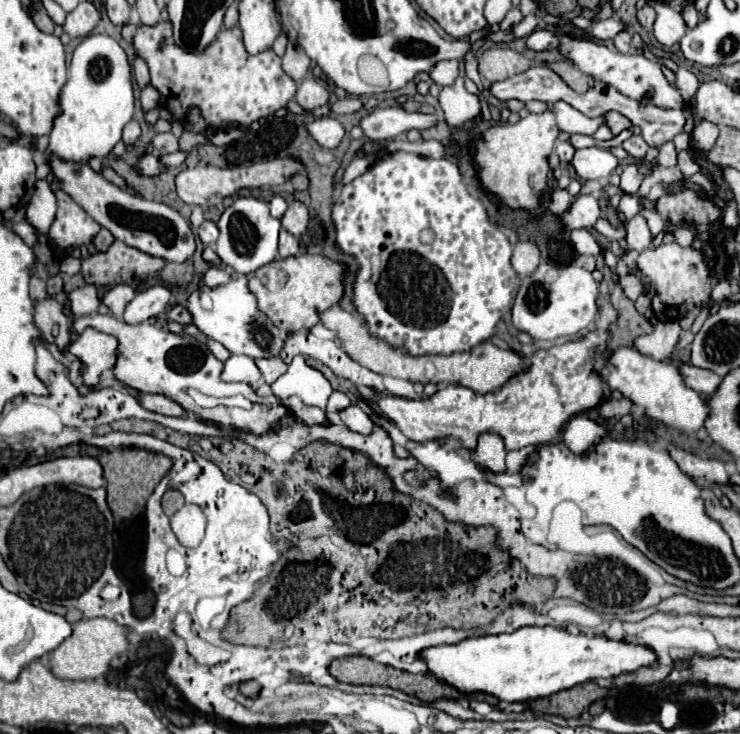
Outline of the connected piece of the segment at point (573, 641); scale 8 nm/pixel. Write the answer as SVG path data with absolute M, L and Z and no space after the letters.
M552 626L522 627L514 633L470 637L454 645L430 647L422 651L422 659L428 663L430 675L456 687L458 691L482 691L508 703L548 697L586 681L594 681L610 689L612 679L620 673L632 673L640 667L652 667L658 663L654 649L646 645L606 637L588 637L582 633L572 635Z

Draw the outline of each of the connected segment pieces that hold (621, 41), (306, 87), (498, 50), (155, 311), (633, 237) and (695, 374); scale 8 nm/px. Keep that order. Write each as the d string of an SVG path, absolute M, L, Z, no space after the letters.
M622 31L614 37L614 45L620 53L630 53L630 41L632 41L632 35L628 31Z
M304 79L298 85L298 91L296 91L296 97L294 99L298 101L298 105L302 109L316 109L316 107L322 107L322 105L328 105L330 103L330 93L318 81Z
M492 47L478 57L478 71L486 83L504 81L516 73L522 73L524 69L530 69L532 65L532 59L526 59L508 47Z
M154 285L150 289L144 289L126 307L124 321L126 323L144 323L152 317L158 317L166 311L166 307L170 305L170 299L172 299L172 291L166 285Z
M632 217L626 225L626 241L630 249L638 249L638 251L646 251L652 245L652 235L650 229L646 227L646 221L640 217Z
M680 363L678 365L682 375L684 375L684 381L686 385L690 385L694 391L702 393L704 397L710 397L716 393L722 377L712 373L712 371L706 371L706 369L698 369L698 367L692 367L692 365L684 365Z

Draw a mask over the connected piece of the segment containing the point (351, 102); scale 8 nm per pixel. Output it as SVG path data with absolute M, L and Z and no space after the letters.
M346 97L330 104L331 113L349 114L361 110L363 103L359 97Z

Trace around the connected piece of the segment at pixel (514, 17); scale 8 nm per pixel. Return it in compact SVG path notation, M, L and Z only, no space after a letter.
M512 7L512 9L506 13L506 17L502 19L500 29L508 31L512 25L516 25L516 23L520 23L520 21L522 21L522 13L520 13L520 9L518 9L518 7Z

